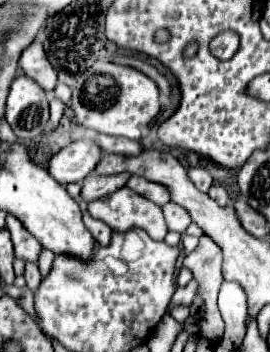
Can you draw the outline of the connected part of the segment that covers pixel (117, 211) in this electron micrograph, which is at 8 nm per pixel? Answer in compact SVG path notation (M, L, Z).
M129 187L111 193L111 197L91 201L89 213L91 217L105 221L113 231L129 231L139 227L145 229L155 241L163 241L169 233L161 207Z

